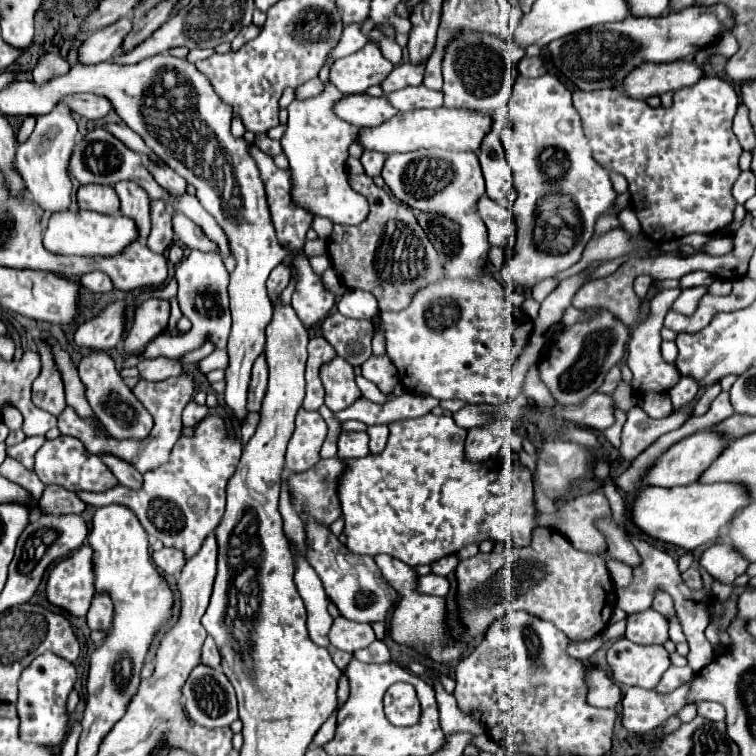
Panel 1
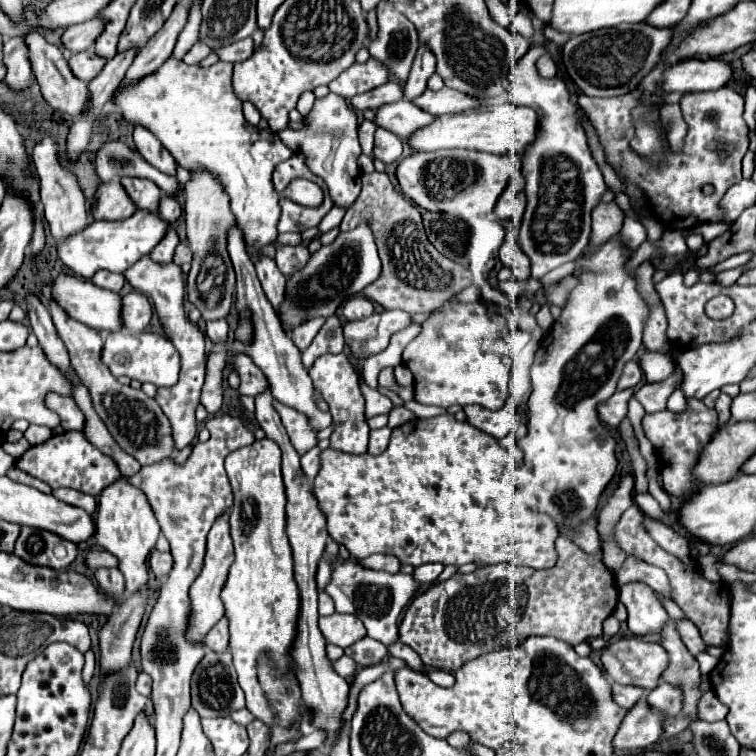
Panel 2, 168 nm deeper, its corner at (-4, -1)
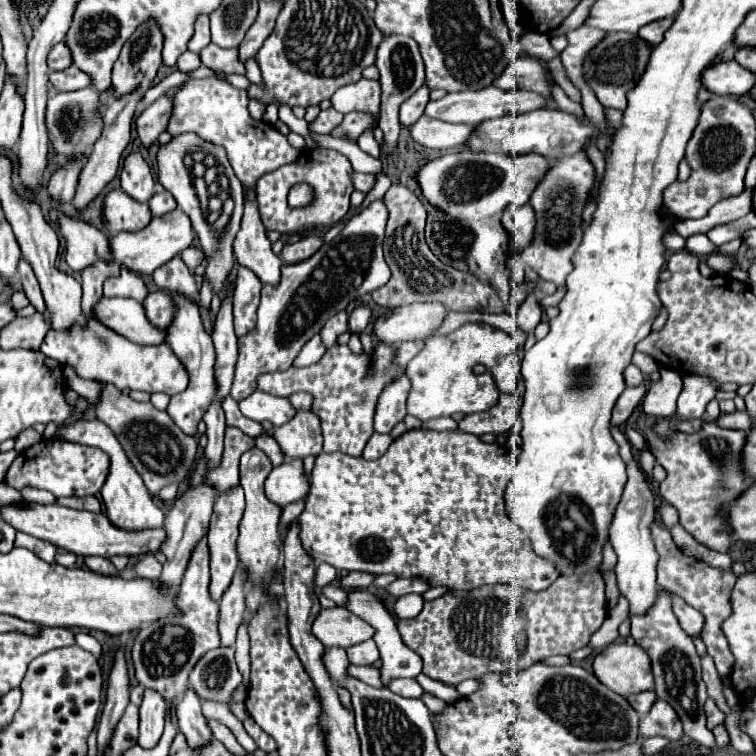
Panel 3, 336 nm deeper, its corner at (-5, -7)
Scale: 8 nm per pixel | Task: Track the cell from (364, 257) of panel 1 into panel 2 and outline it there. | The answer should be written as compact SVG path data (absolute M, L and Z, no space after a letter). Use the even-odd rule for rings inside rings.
M386 173L362 175L362 193L354 205L346 211L340 231L350 231L358 223L370 223L378 253L382 259L382 275L376 283L364 289L364 295L384 309L404 309L408 313L432 313L458 295L462 289L472 285L472 275L466 267L446 259L428 241L422 225L420 211L402 197L388 179Z

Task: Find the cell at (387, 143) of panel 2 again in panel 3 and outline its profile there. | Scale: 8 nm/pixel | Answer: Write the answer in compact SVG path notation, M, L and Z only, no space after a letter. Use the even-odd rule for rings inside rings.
M383 35L383 41L377 47L375 67L381 73L379 81L381 81L381 87L383 87L379 127L383 131L385 143L381 145L381 155L389 157L389 155L393 155L397 151L397 139L399 139L399 105L407 97L411 97L411 93L415 93L415 89L419 89L419 85L423 85L423 81L425 81L423 61L421 61L419 47L417 47L415 39L411 39L407 35Z

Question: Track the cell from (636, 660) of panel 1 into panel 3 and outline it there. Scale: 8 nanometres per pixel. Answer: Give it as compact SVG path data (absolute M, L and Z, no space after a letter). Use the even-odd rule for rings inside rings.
M611 643L593 659L593 671L603 685L627 697L653 689L651 659L639 645Z

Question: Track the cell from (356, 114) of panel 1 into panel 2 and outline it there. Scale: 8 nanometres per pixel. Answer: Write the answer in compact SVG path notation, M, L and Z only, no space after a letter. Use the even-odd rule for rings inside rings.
M396 101L376 111L376 125L392 131L398 137L408 137L430 123L434 123L434 115L418 109L410 101Z

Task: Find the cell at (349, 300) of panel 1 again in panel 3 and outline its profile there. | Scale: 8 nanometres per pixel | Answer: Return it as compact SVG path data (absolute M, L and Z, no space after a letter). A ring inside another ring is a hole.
M359 305L349 315L349 331L351 333L363 333L367 329L369 321L371 321L371 309L365 305Z

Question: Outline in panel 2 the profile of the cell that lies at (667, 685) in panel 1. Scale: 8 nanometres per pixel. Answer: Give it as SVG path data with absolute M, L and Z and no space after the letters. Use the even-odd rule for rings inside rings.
M660 683L656 689L650 691L646 701L652 709L664 713L666 717L674 717L682 709L682 691L678 691L678 687L670 683Z

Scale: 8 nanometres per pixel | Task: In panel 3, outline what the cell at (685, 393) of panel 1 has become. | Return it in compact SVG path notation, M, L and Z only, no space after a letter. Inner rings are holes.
M655 421L641 431L657 463L667 471L667 477L661 481L659 495L679 511L679 523L699 543L719 553L727 551L733 537L721 513L727 507L727 501L739 497L739 493L753 483L739 469L739 457L745 433L723 429L715 421L705 421L697 433L659 435L653 429L653 425Z

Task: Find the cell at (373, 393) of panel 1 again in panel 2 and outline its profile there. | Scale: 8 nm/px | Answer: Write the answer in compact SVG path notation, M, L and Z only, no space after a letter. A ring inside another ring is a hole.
M394 406L388 414L388 427L394 429L408 421L415 419L413 412L405 408L404 406Z

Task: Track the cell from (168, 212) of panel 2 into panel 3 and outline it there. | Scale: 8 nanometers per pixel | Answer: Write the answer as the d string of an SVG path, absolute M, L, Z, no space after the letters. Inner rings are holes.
M159 191L155 197L151 197L149 207L151 207L153 215L165 215L165 213L169 213L169 211L173 211L177 207L177 201L171 197L171 193Z

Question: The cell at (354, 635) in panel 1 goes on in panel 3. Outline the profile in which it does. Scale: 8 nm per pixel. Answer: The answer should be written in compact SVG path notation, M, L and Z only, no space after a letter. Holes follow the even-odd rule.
M343 607L321 609L313 623L313 635L325 647L341 647L349 649L357 643L363 643L373 637L371 625L367 625L361 617L345 611Z

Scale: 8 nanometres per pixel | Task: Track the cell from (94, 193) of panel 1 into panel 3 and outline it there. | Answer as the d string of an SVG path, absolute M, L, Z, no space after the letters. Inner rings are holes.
M113 189L105 195L103 219L109 233L139 231L151 221L151 211L149 205L131 201L131 197L123 193L123 189Z

